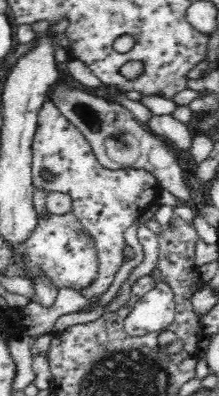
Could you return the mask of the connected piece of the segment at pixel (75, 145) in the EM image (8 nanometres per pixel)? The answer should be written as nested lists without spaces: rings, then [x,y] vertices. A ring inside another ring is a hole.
[[[50,101],[42,106],[38,116],[36,135],[32,145],[31,178],[33,185],[45,193],[60,192],[70,194],[73,201],[73,214],[93,237],[98,252],[98,271],[94,281],[84,287],[76,287],[76,292],[88,300],[99,299],[114,281],[114,276],[126,261],[127,250],[124,232],[152,205],[160,205],[158,195],[162,191],[154,174],[144,169],[108,169],[97,160],[91,145],[84,134],[62,115]],[[47,169],[55,178],[44,182],[40,173]]]

